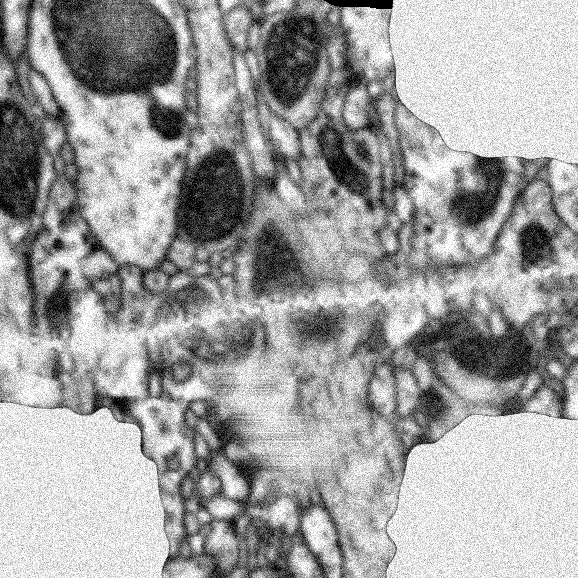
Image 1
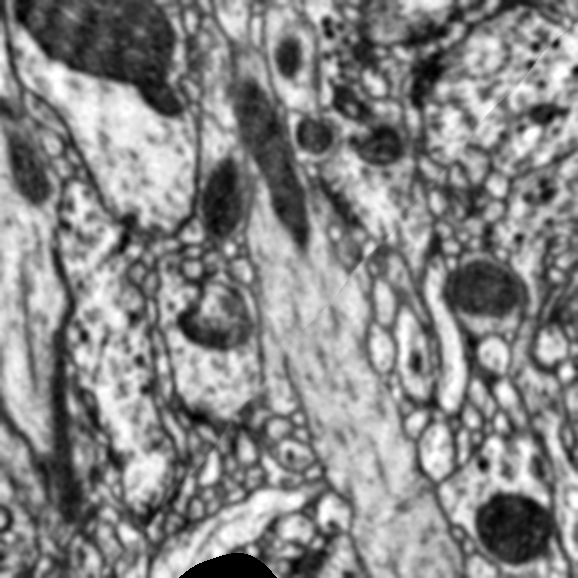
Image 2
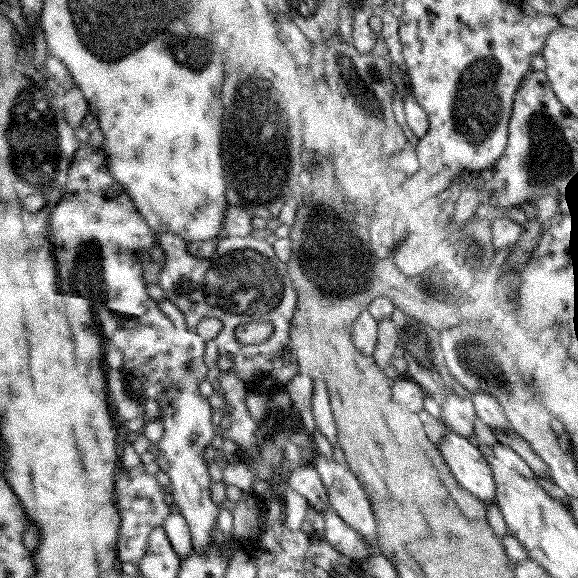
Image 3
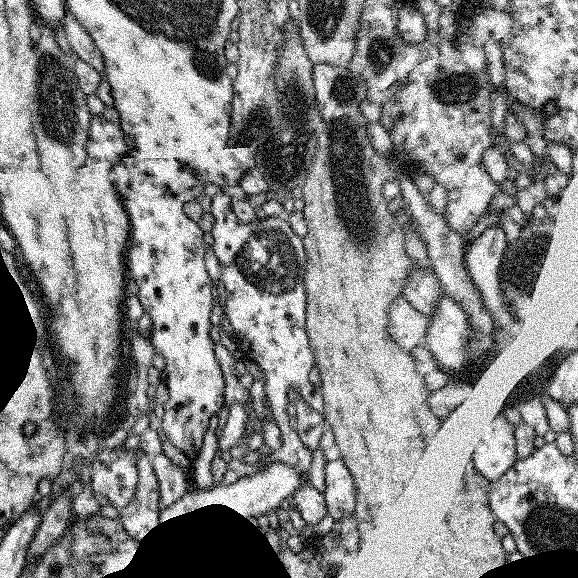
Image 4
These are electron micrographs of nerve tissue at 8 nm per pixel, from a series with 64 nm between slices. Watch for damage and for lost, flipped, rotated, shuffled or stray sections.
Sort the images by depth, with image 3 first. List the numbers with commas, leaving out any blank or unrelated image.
3, 1, 4, 2

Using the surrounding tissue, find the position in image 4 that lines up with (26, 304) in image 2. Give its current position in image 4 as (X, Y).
(82, 220)

